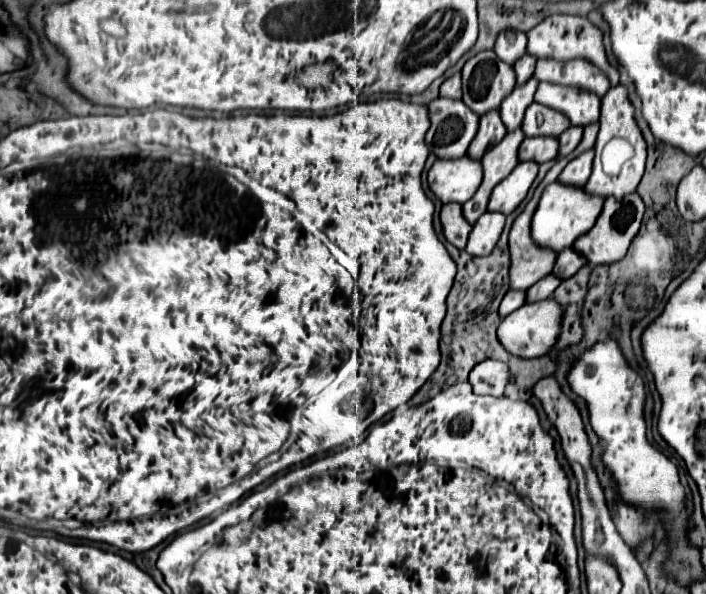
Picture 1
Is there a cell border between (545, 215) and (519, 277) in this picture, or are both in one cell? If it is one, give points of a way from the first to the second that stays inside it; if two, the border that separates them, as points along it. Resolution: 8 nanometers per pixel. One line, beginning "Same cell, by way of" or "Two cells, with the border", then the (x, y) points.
Two cells, with the border (535, 212), (531, 223), (532, 238), (536, 241), (536, 244), (542, 245), (543, 247), (551, 248), (552, 250), (554, 250), (554, 252), (558, 253)

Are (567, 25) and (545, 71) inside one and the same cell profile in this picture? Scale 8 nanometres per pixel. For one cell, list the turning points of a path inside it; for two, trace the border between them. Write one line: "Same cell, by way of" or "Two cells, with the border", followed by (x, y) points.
Two cells, with the border (537, 59), (553, 59), (553, 61), (560, 62), (586, 59), (606, 74), (610, 79), (611, 87)

